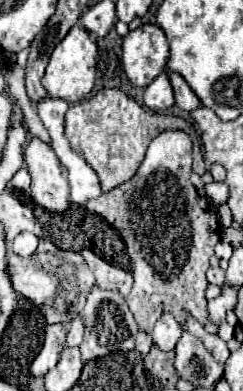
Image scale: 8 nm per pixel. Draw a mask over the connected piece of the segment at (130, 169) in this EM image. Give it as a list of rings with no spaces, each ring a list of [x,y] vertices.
[[[104,88],[104,90],[96,92],[92,98],[86,98],[82,102],[72,104],[66,112],[64,126],[66,126],[66,138],[70,140],[72,150],[78,156],[82,156],[98,174],[100,184],[102,184],[102,192],[108,192],[108,190],[120,186],[122,182],[130,180],[136,174],[138,166],[142,164],[146,146],[162,130],[186,130],[194,140],[192,170],[200,176],[206,172],[204,158],[200,152],[198,134],[190,122],[186,122],[184,118],[172,116],[172,114],[158,114],[158,112],[146,110],[118,88]]]

